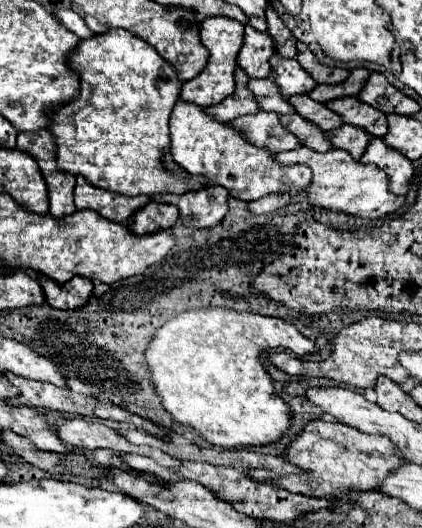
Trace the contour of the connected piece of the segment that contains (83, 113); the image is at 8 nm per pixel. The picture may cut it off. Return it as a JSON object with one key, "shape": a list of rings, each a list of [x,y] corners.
{"shape":[[[111,29],[107,33],[79,41],[79,45],[69,55],[69,67],[79,75],[79,95],[67,105],[51,111],[49,131],[55,137],[55,159],[57,169],[71,175],[85,177],[93,187],[101,187],[121,195],[157,195],[173,193],[181,195],[187,189],[199,189],[207,183],[205,177],[189,175],[181,181],[173,173],[165,171],[161,165],[161,155],[169,151],[169,115],[179,99],[181,81],[175,69],[145,41],[135,37],[125,29]]]}

